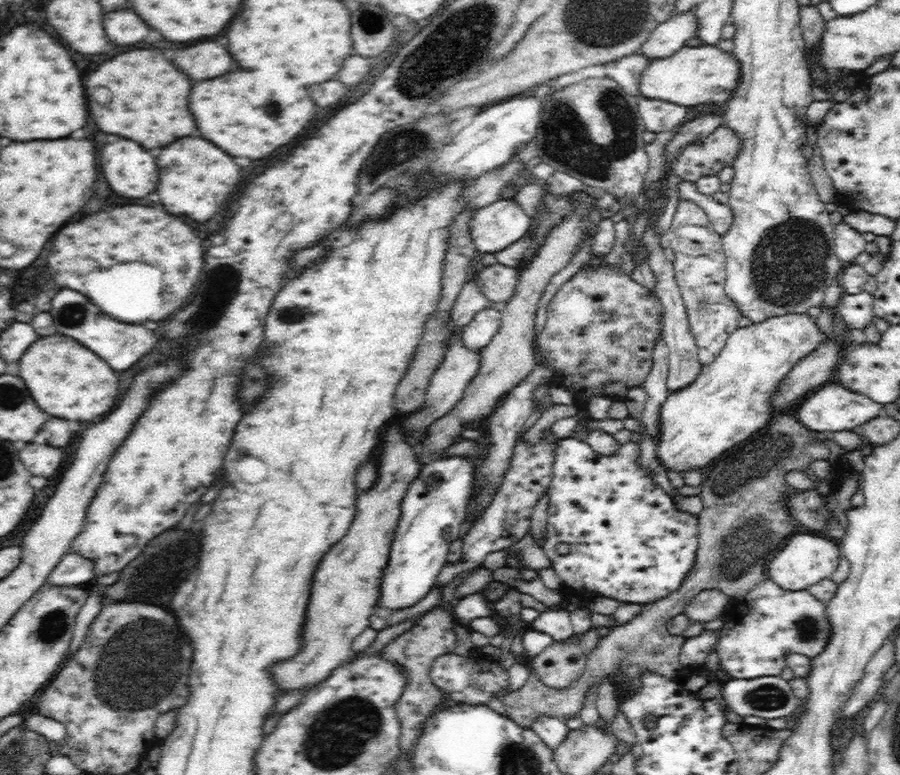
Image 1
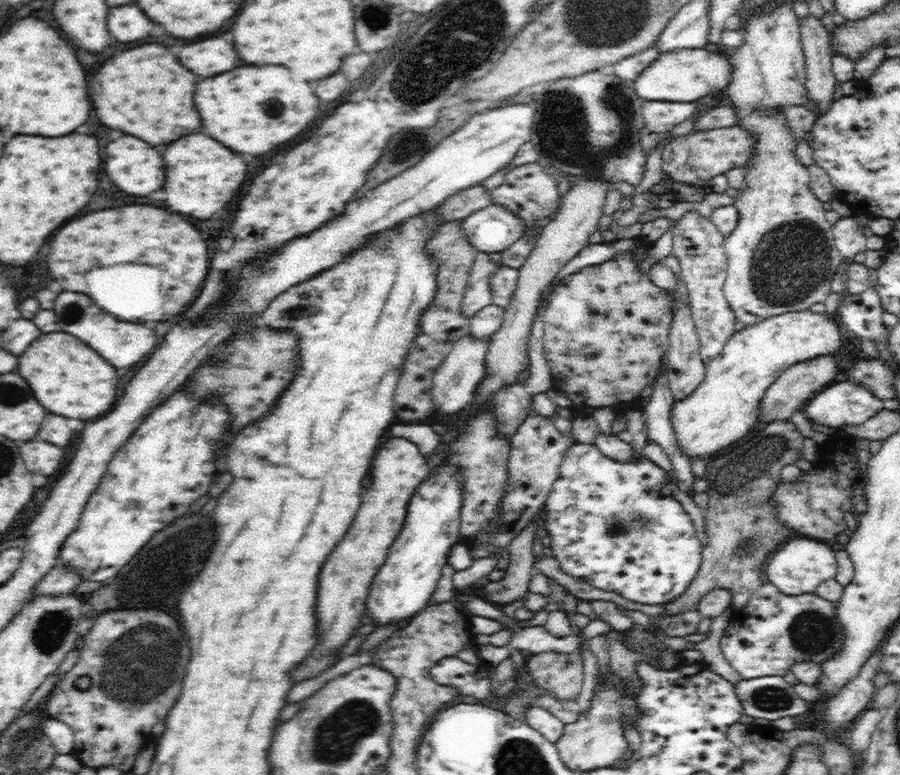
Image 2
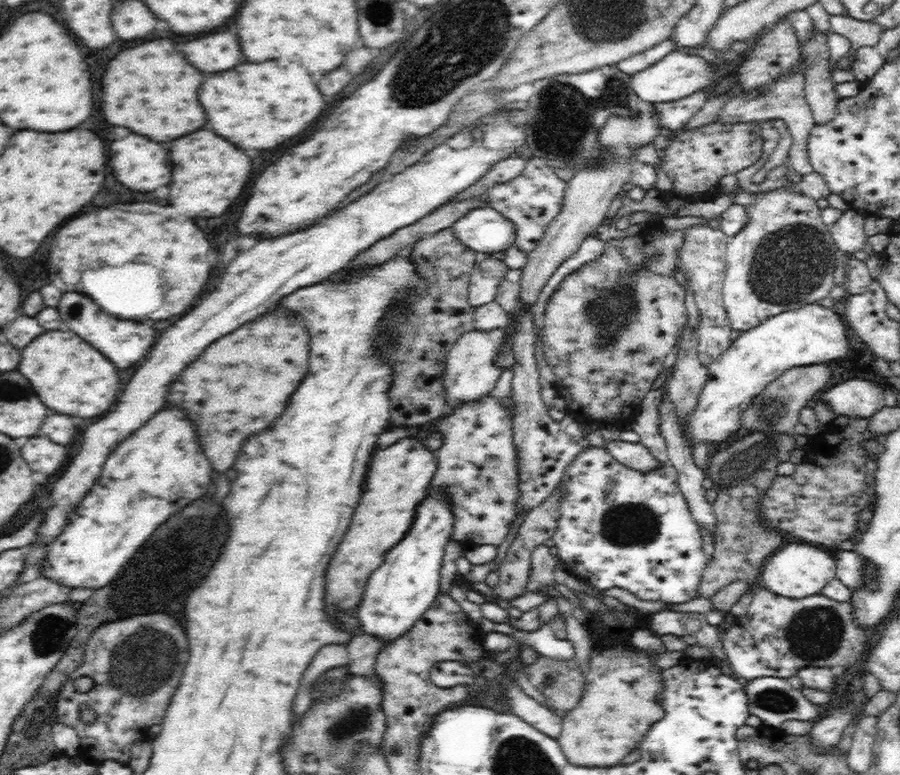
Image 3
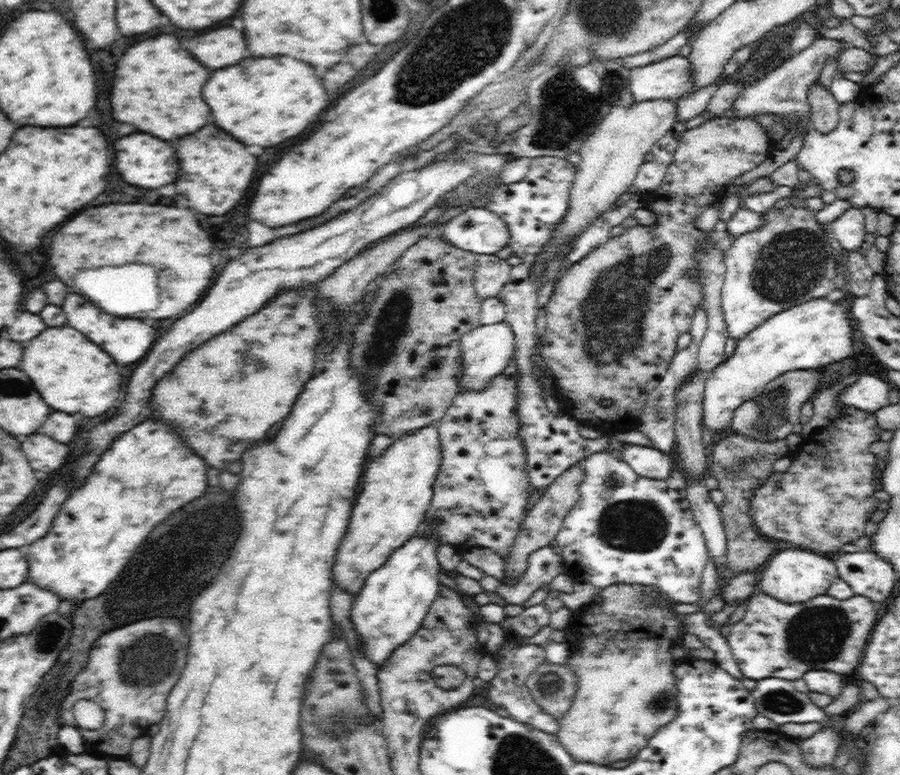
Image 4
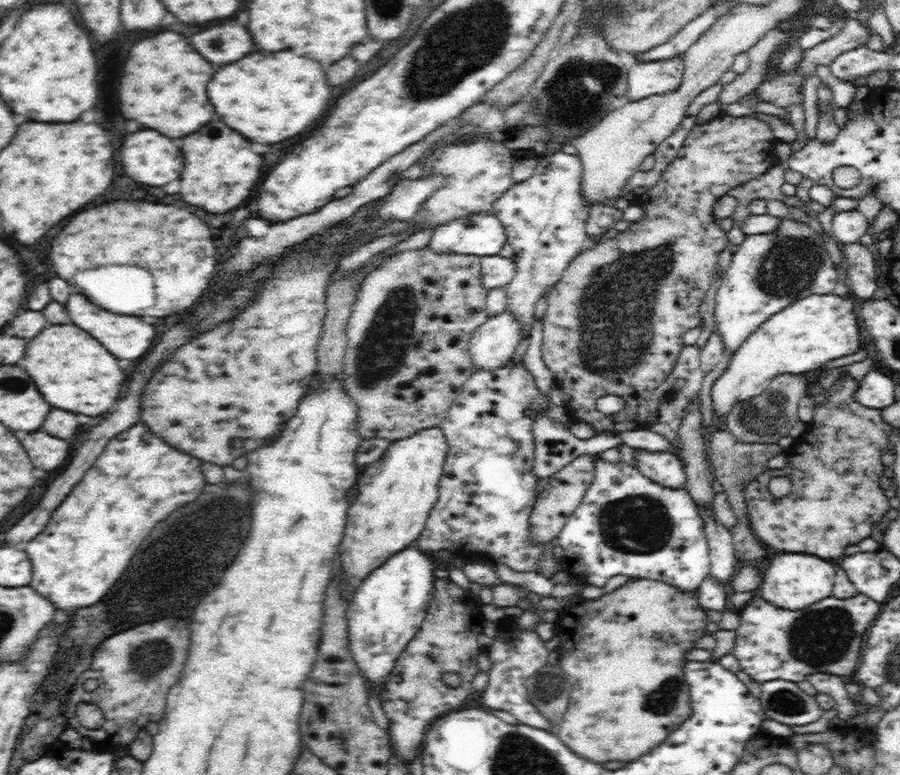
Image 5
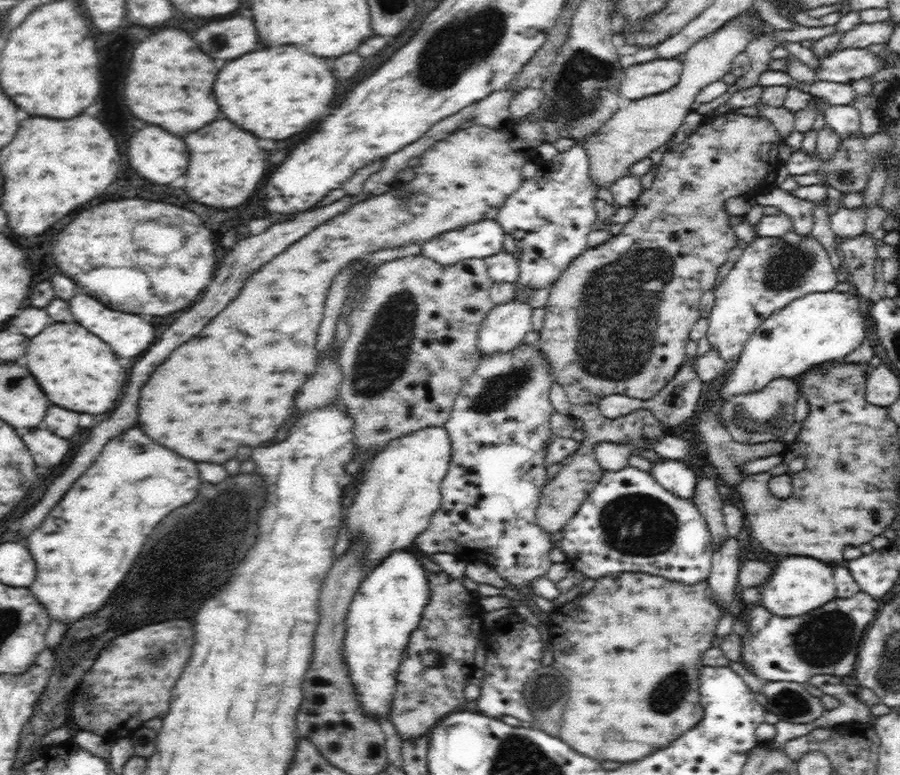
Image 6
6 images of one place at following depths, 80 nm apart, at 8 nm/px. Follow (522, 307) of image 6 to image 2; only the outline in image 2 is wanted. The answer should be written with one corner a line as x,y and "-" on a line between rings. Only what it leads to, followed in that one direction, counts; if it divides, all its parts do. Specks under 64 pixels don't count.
469,335
459,338
452,344
452,348
444,362
434,373
432,386
432,402
436,413
454,414
472,402
478,384
485,377
485,356
490,338
470,338

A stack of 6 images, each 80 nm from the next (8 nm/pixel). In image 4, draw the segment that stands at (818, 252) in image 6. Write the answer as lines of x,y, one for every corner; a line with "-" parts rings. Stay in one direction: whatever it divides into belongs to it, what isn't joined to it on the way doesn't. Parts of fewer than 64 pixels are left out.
793,205
780,210
771,207
767,212
760,213
764,219
762,226
738,235
733,240
732,247
729,248
724,259
726,273
721,289
721,308
728,326
728,336
735,338
737,342
772,316
789,310
796,304
826,298
835,290
834,250
823,230
823,223
816,220
812,211
809,207
799,208

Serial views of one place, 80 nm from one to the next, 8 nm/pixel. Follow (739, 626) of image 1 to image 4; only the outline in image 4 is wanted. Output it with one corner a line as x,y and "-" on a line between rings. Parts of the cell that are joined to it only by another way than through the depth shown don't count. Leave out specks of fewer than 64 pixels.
756,592
747,602
747,611
741,620
734,623
727,641
742,674
750,680
781,678
794,681
803,678
808,671
829,670
835,673
852,673
863,658
865,646
878,618
879,603
867,596
854,595
846,600
818,595
806,602
786,603
764,592

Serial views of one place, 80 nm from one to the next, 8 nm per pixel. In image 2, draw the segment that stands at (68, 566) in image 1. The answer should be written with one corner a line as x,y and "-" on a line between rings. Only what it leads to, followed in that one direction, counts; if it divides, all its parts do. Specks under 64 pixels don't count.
66,563
59,565
56,564
53,569
36,584
36,588
32,590
32,596
30,596
30,602
34,597
39,597
40,595
61,595
74,593
74,588
78,584
82,584
82,577
72,571

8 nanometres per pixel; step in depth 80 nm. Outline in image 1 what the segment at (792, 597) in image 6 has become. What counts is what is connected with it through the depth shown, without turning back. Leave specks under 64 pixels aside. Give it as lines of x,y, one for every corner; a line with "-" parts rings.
796,534
790,542
773,555
768,563
767,578
772,579
784,590
807,590
824,579
830,579
837,569
841,550
822,534

